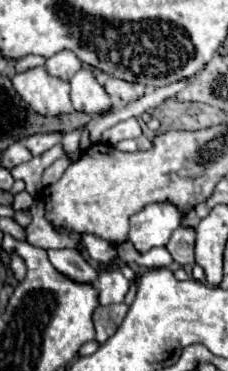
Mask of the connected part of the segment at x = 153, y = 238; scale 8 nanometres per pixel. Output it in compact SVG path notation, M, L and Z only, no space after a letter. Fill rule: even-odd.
M149 204L133 216L129 242L139 254L145 254L155 246L165 246L179 226L181 216L173 204Z

